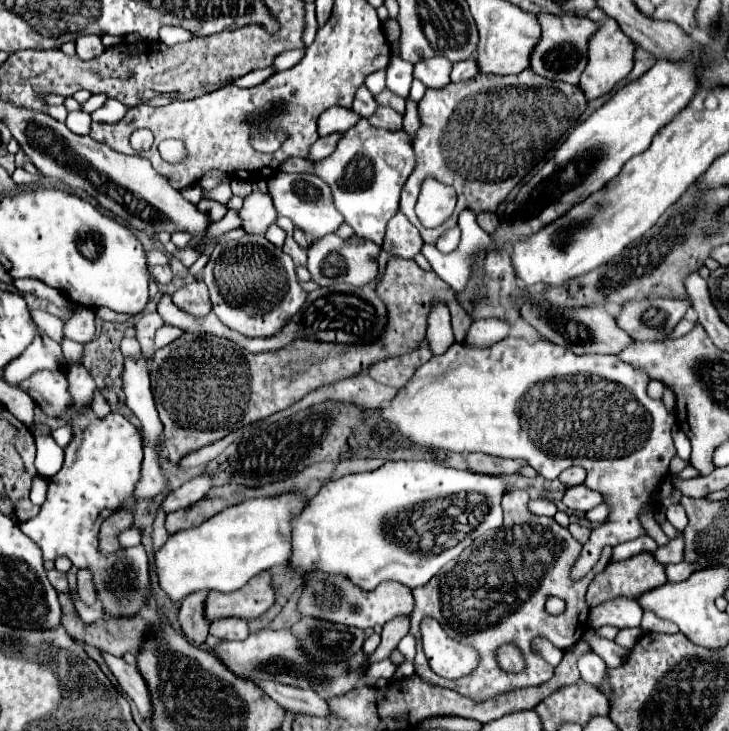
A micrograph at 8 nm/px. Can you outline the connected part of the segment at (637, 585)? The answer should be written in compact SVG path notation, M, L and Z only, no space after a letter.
M638 553L626 561L614 561L614 563L608 563L608 567L604 567L604 571L600 571L590 587L588 587L588 595L586 595L586 601L588 601L588 607L598 607L600 603L606 603L610 599L616 599L616 597L628 597L628 599L638 599L640 595L644 595L646 591L652 591L660 585L666 583L666 575L664 575L664 565L656 563L652 553Z

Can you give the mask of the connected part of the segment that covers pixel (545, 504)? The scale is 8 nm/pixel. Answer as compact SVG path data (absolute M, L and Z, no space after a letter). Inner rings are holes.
M530 501L530 511L534 511L536 515L546 515L546 517L554 517L556 513L556 505L552 501Z

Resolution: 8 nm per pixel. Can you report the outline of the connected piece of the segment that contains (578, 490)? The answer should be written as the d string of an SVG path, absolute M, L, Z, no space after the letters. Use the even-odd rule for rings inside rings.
M576 485L576 487L568 487L566 489L566 495L564 495L564 505L574 509L574 511L590 511L594 509L596 505L602 503L602 495L598 491L592 491L588 489L586 485Z

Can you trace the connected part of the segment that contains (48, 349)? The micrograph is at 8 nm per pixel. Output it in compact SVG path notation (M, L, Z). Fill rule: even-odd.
M34 327L34 329L36 329L34 341L18 359L14 359L14 363L8 363L4 369L4 379L10 385L18 385L22 379L28 379L28 375L40 369L60 371L64 363L60 345L52 341L40 327Z

